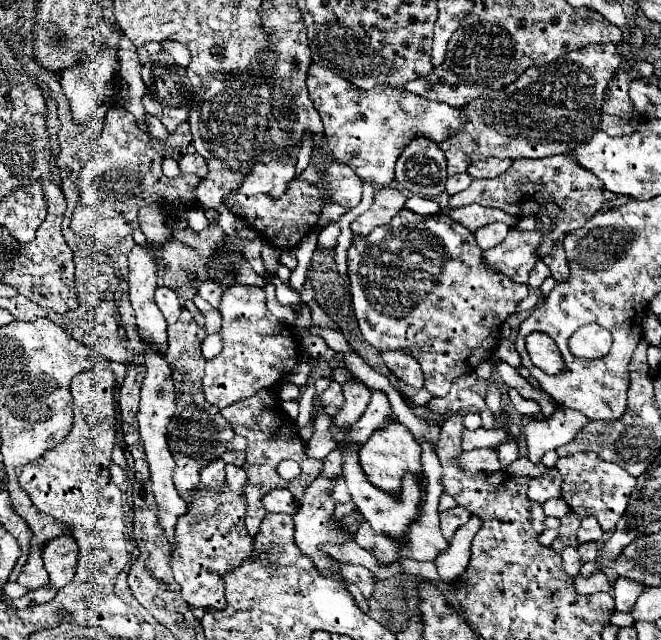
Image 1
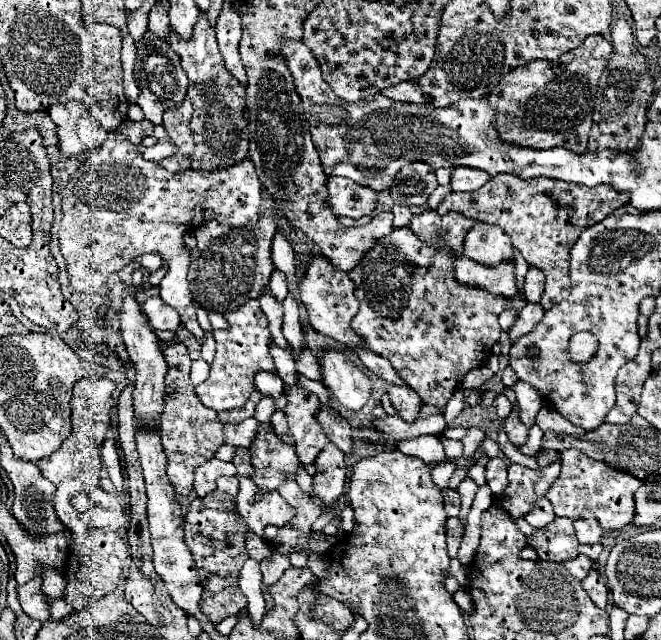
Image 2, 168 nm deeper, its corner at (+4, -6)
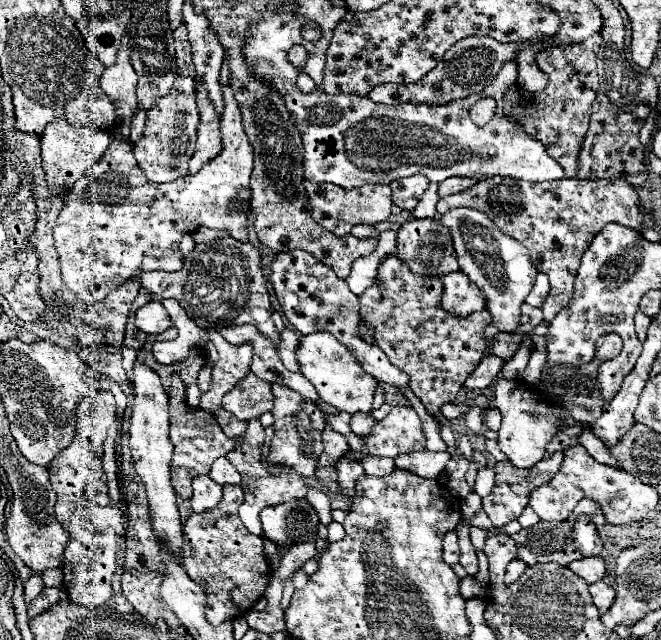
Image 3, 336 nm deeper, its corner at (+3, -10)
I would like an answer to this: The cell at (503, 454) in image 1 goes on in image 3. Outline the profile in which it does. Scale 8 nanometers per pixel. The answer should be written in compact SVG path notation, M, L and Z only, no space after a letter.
M482 468L482 470L478 470L474 492L478 492L482 498L484 498L484 496L488 496L488 492L492 490L492 484L496 482L496 478L494 478L494 476L496 476L496 474L492 472L492 468Z

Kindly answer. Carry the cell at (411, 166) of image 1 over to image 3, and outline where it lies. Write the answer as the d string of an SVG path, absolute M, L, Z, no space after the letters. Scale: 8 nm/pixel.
M414 174L414 176L408 176L408 178L396 180L396 182L390 184L392 202L398 208L412 210L412 208L416 208L416 200L420 200L420 196L426 192L428 184L430 182L428 182L428 178L424 174Z

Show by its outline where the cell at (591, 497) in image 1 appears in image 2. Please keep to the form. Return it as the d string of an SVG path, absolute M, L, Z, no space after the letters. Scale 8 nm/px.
M569 448L561 452L561 474L545 492L545 498L551 502L555 516L565 516L577 520L583 510L595 512L603 530L619 530L631 524L635 516L635 492L643 480L611 468L607 462L589 458L587 454Z

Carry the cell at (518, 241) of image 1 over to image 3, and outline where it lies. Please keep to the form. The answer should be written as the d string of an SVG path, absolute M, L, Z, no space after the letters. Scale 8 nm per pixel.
M460 270L448 276L442 276L444 296L442 308L450 310L458 316L468 316L476 310L484 310L484 296L480 296L480 288L472 284Z

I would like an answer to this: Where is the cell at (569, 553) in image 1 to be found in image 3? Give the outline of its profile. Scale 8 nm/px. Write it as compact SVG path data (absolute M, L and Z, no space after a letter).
M580 558L580 560L574 560L572 564L568 564L568 568L574 574L578 574L580 578L584 578L588 584L602 580L606 574L606 566L604 566L602 558Z

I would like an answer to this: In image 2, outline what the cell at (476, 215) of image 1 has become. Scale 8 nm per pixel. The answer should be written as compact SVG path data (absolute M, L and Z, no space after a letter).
M425 210L421 214L415 214L409 222L409 228L413 234L429 244L431 248L449 248L455 256L461 256L463 252L463 236L471 224L477 220L459 216L455 212L449 212L445 216L439 216L435 210Z

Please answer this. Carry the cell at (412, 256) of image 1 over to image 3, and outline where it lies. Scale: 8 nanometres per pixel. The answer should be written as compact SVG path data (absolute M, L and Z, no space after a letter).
M392 254L380 262L376 284L372 284L372 288L368 288L360 296L360 316L362 316L360 320L364 322L368 330L372 330L376 346L384 350L388 360L396 368L408 374L412 392L422 400L424 408L432 416L438 414L444 404L454 402L458 390L464 386L464 380L476 370L480 360L488 354L490 342L484 336L484 328L492 322L490 320L492 314L488 310L474 312L472 316L466 316L466 318L452 316L452 312L444 312L444 308L440 308L440 292L444 292L440 284L440 276L430 276L430 278L416 276L408 268L408 264L400 260L400 256Z

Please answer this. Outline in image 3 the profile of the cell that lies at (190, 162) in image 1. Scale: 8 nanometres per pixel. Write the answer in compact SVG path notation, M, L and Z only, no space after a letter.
M184 22L174 30L174 46L178 58L178 78L172 86L172 92L154 102L146 118L144 138L134 144L134 158L144 168L150 182L172 182L174 178L188 174L188 160L195 149L198 124L198 110L194 102L196 70L192 68L192 48L188 44L188 30Z

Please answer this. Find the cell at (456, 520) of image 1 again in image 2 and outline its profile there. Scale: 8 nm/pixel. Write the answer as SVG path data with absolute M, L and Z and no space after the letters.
M447 518L447 548L451 558L457 556L461 538L463 538L463 524L459 522L459 518Z

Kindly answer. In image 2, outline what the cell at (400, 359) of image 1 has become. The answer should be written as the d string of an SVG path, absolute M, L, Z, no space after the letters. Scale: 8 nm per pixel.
M393 386L389 388L389 396L391 396L391 404L397 410L397 416L403 422L415 422L419 418L419 410L421 410L421 400L419 394L411 388L411 386Z

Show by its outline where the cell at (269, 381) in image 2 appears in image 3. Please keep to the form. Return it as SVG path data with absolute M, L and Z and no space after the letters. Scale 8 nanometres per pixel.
M248 374L228 392L228 396L224 396L222 408L240 420L252 420L272 410L272 404L272 384L260 380L256 374Z

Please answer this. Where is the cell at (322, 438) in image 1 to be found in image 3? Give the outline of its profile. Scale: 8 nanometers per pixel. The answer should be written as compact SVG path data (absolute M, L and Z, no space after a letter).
M312 486L312 488L308 488L308 496L306 496L306 500L316 508L316 512L318 512L318 516L320 516L320 520L324 522L324 524L330 524L332 522L332 508L330 508L330 496L322 490L322 488L318 488L318 486Z

